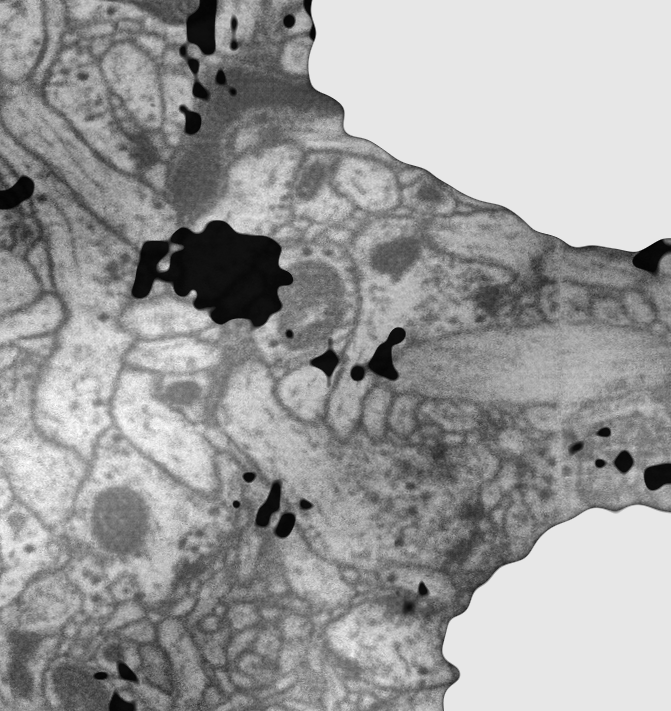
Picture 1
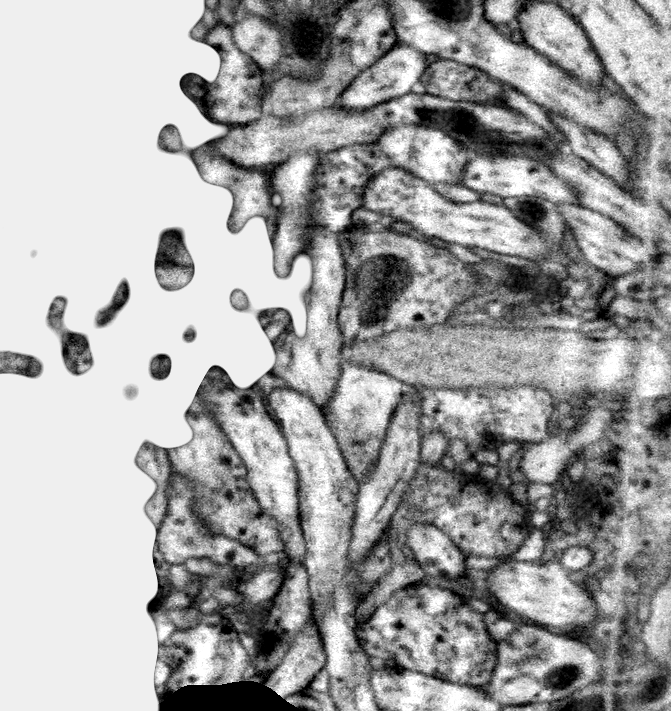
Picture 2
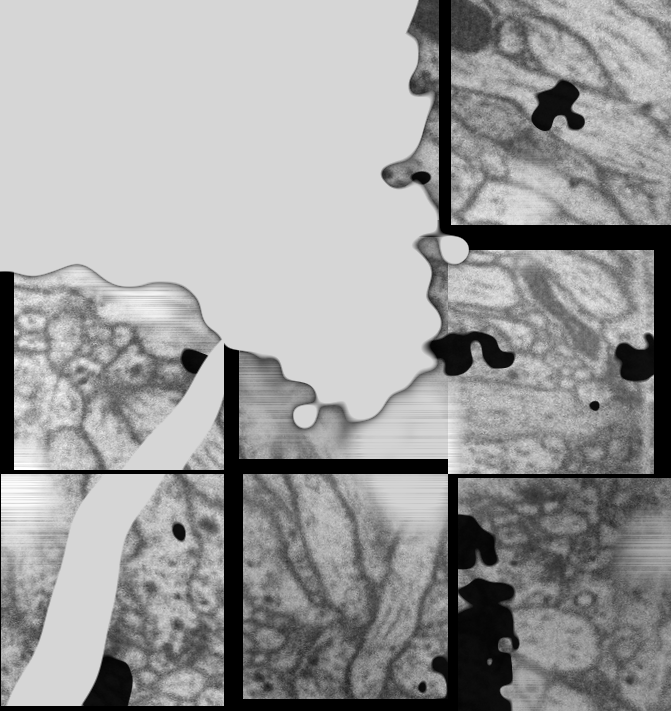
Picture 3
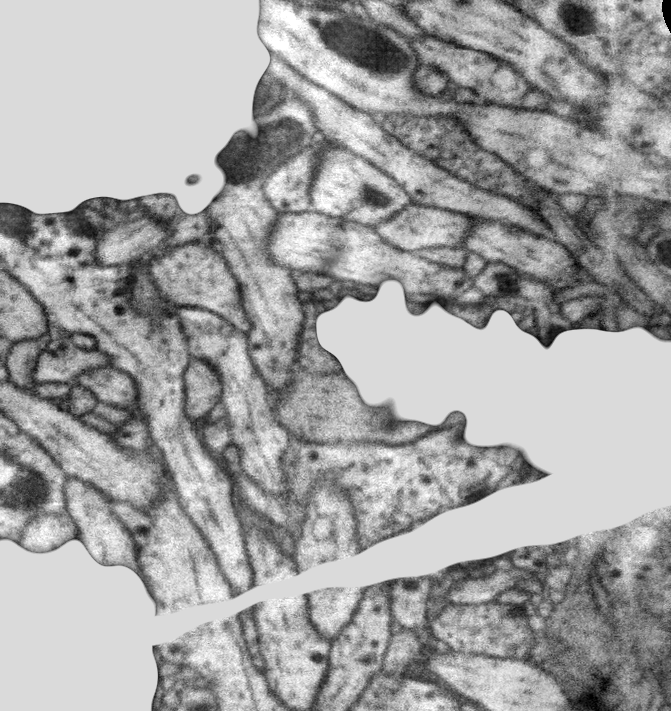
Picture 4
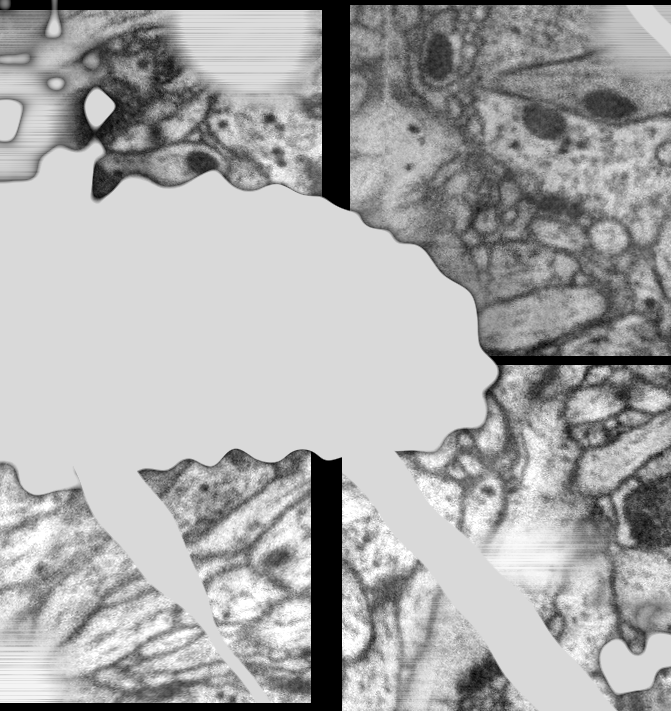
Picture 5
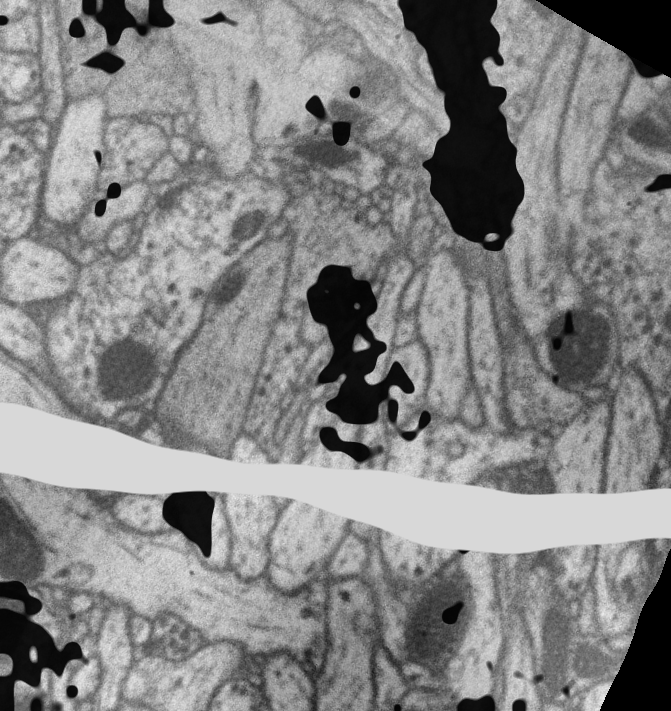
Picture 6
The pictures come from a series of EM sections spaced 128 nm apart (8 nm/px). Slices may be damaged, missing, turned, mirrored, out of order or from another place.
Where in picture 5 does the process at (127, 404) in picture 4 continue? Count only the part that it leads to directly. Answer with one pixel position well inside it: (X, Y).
(591, 404)

